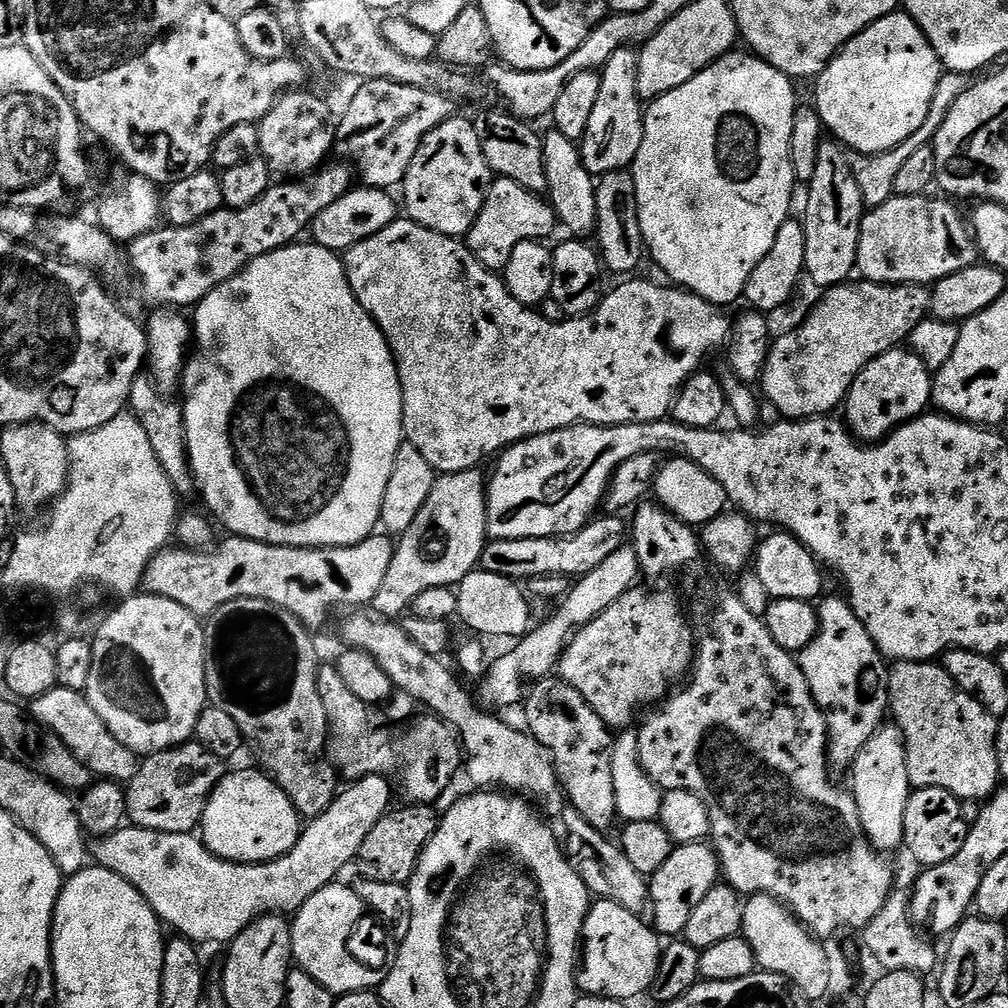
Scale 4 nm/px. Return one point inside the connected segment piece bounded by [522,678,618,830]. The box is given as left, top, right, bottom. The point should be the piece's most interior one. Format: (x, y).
(580, 745)

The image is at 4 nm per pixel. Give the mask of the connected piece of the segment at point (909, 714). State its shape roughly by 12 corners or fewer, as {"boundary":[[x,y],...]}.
{"boundary":[[939,663],[888,673],[913,789],[983,802],[997,717]]}

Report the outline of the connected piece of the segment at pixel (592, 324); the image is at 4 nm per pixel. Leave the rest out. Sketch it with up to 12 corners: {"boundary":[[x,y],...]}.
{"boundary":[[455,236],[342,256],[404,439],[480,468],[572,424],[663,420],[730,339],[632,280],[552,324]]}

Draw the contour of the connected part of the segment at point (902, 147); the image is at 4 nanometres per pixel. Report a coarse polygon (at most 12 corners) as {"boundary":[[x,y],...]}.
{"boundary":[[941,75],[926,122],[885,152],[852,152],[848,161],[865,209],[894,195],[914,150],[931,145],[969,81]]}

